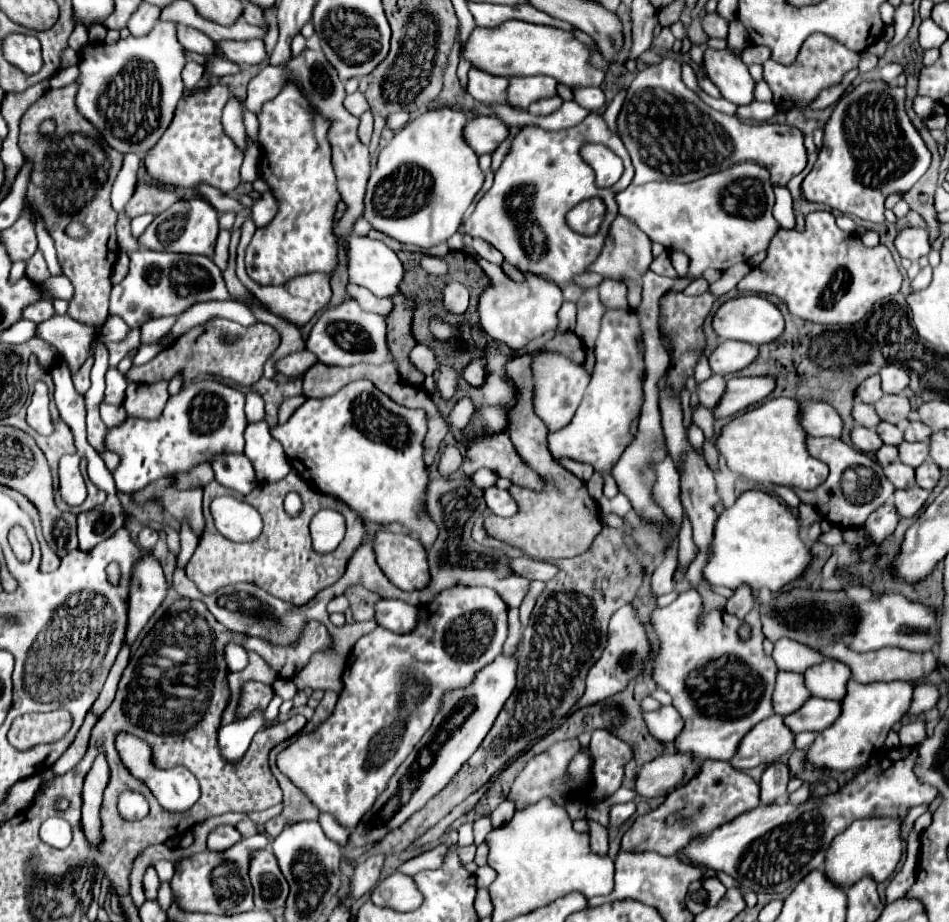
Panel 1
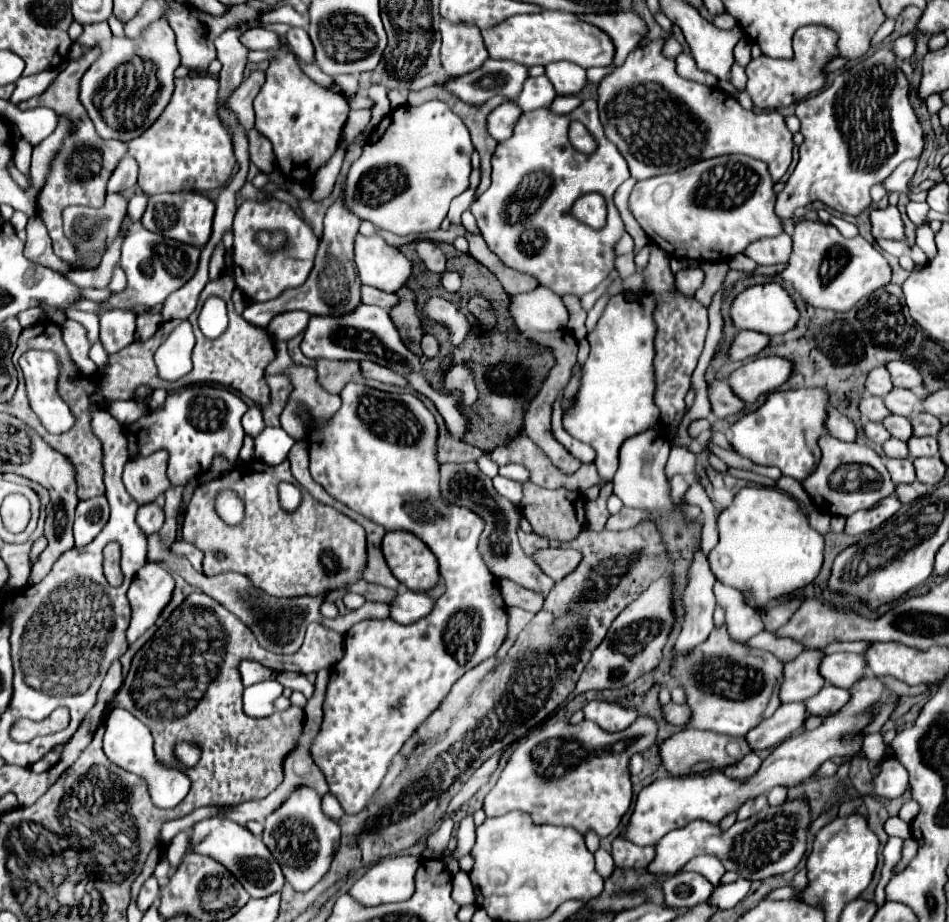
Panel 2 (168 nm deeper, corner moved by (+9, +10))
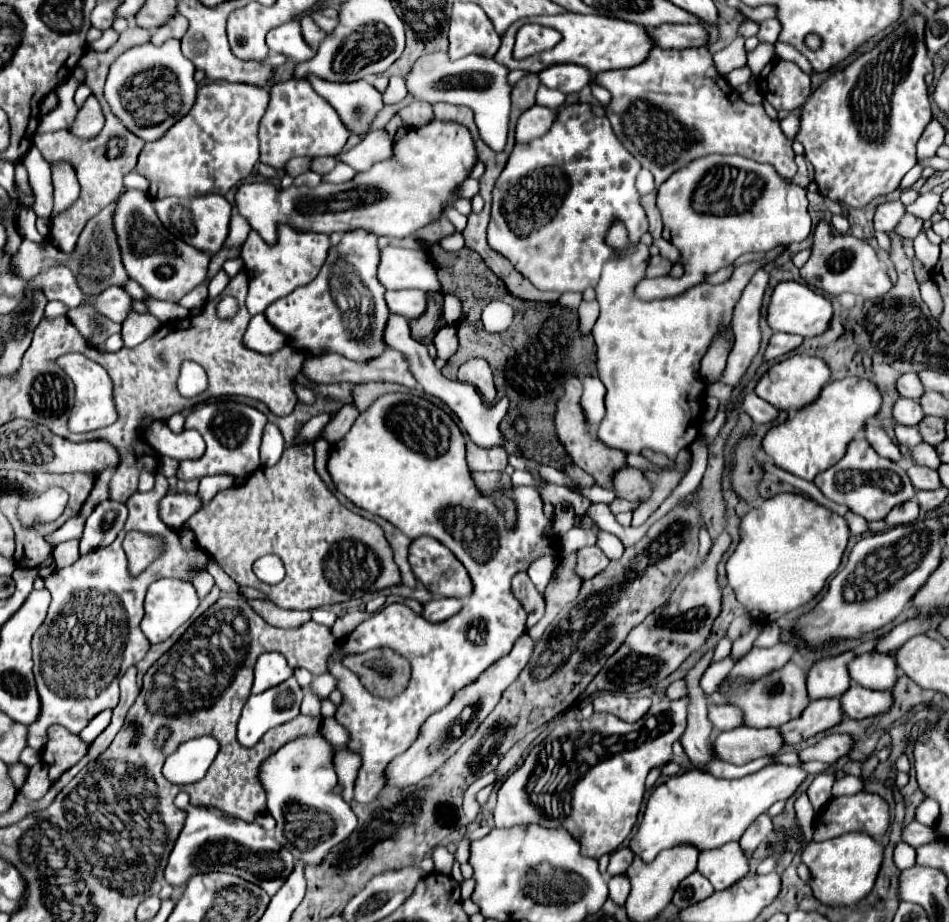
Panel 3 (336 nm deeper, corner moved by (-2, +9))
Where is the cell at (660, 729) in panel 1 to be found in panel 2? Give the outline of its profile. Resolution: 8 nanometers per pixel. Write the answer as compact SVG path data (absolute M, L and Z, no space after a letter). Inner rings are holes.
M668 703L668 705L664 705L664 715L674 725L686 725L690 721L690 717L692 717L692 711L690 711L688 705Z

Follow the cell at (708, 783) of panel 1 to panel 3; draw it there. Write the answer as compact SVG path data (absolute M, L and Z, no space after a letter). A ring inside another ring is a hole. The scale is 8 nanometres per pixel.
M615 850L611 854L611 862L609 862L609 874L625 874L627 868L633 862L633 852L631 850Z

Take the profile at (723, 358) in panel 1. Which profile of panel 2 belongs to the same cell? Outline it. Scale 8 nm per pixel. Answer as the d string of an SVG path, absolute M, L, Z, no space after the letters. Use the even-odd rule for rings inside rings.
M740 331L732 343L730 357L734 361L742 361L758 355L770 343L770 335L762 335L758 331Z

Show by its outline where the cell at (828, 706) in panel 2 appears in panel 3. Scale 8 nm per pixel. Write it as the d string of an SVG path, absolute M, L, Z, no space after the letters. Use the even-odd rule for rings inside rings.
M853 684L845 694L841 694L841 710L847 718L867 718L889 710L893 698L889 692L875 692Z

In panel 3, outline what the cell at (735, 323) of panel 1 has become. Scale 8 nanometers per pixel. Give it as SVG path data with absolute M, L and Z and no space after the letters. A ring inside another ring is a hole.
M779 282L771 294L769 306L767 306L767 324L775 332L787 332L787 334L799 334L803 338L819 336L827 330L827 324L831 320L831 302L811 290L807 284L801 282Z

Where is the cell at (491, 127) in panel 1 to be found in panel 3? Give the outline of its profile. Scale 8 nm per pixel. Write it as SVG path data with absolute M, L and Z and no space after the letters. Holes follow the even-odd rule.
M531 106L527 108L519 120L517 120L517 126L515 126L515 140L519 144L525 144L533 138L539 138L543 136L549 126L553 124L553 118L555 118L555 112L545 108L545 106Z

